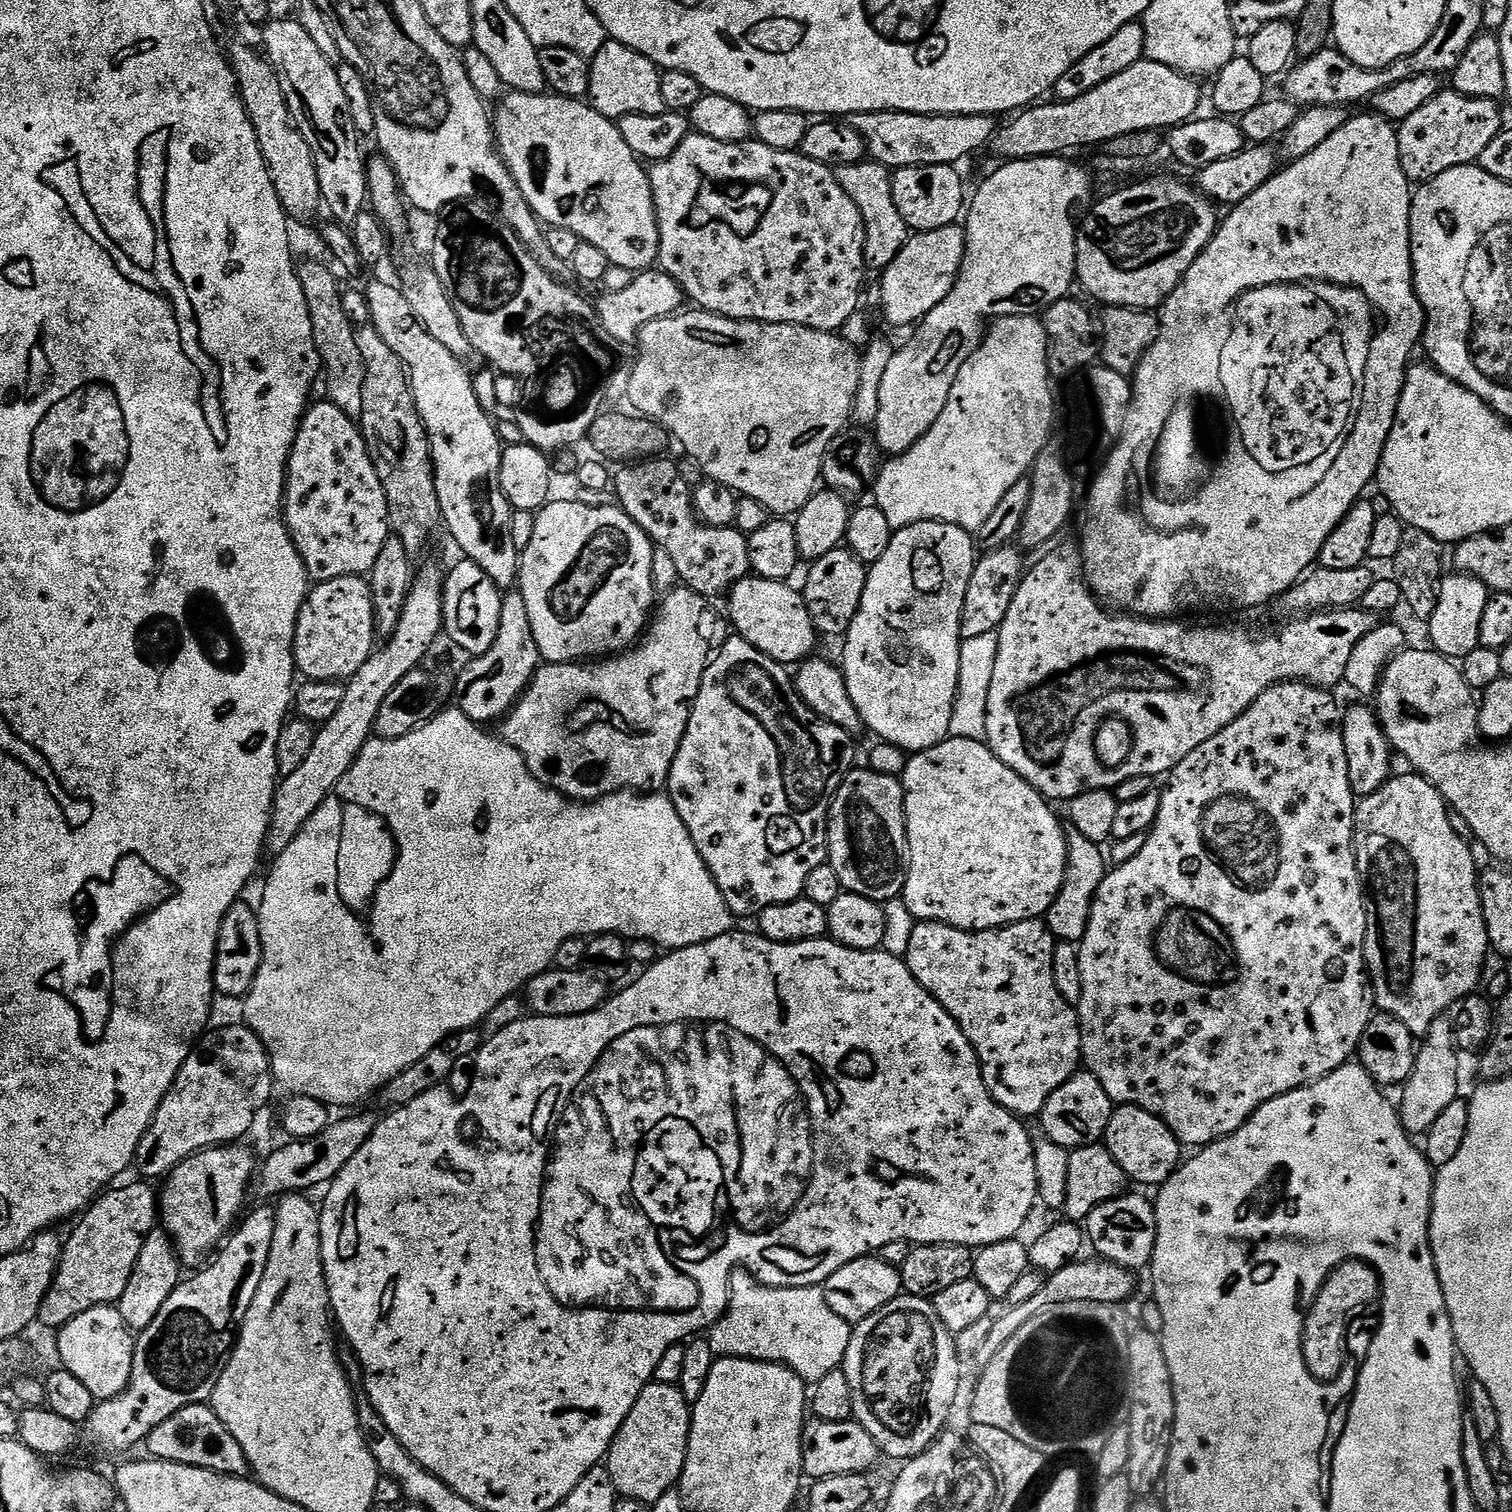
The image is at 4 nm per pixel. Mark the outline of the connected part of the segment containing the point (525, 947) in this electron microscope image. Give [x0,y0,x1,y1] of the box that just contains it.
[242,706,734,1106]

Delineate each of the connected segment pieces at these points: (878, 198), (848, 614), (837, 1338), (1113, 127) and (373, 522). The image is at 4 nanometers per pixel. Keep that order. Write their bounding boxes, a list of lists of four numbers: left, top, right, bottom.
[[834,158,910,274],[802,546,868,637],[706,1270,853,1382],[990,58,1200,161],[284,402,390,582]]

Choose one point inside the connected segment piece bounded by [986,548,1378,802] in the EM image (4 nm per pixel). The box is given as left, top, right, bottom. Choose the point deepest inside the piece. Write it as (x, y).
(1064, 666)

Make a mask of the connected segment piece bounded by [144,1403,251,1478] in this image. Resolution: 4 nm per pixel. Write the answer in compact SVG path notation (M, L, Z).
M208 1404L184 1407L151 1431L144 1443L153 1459L176 1461L195 1468L208 1469L224 1476L247 1477L251 1471L245 1451L238 1440L230 1434L227 1426Z

